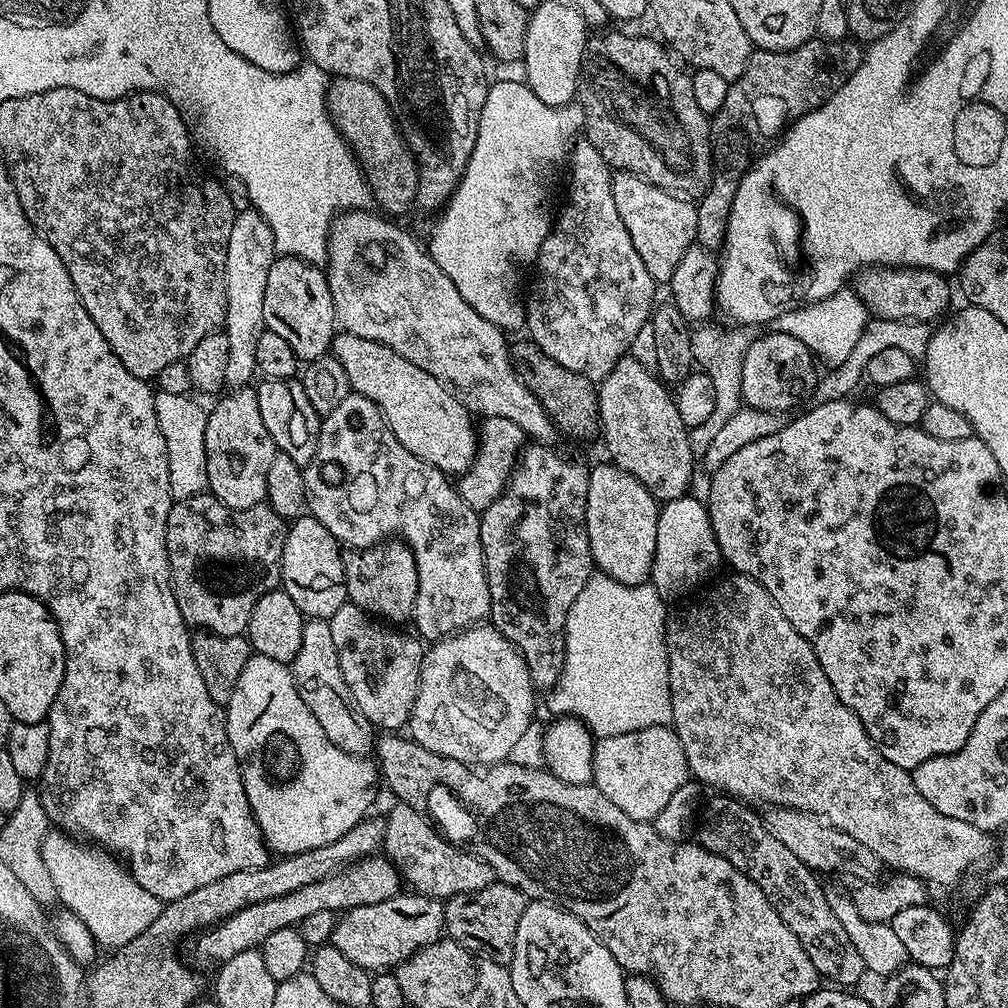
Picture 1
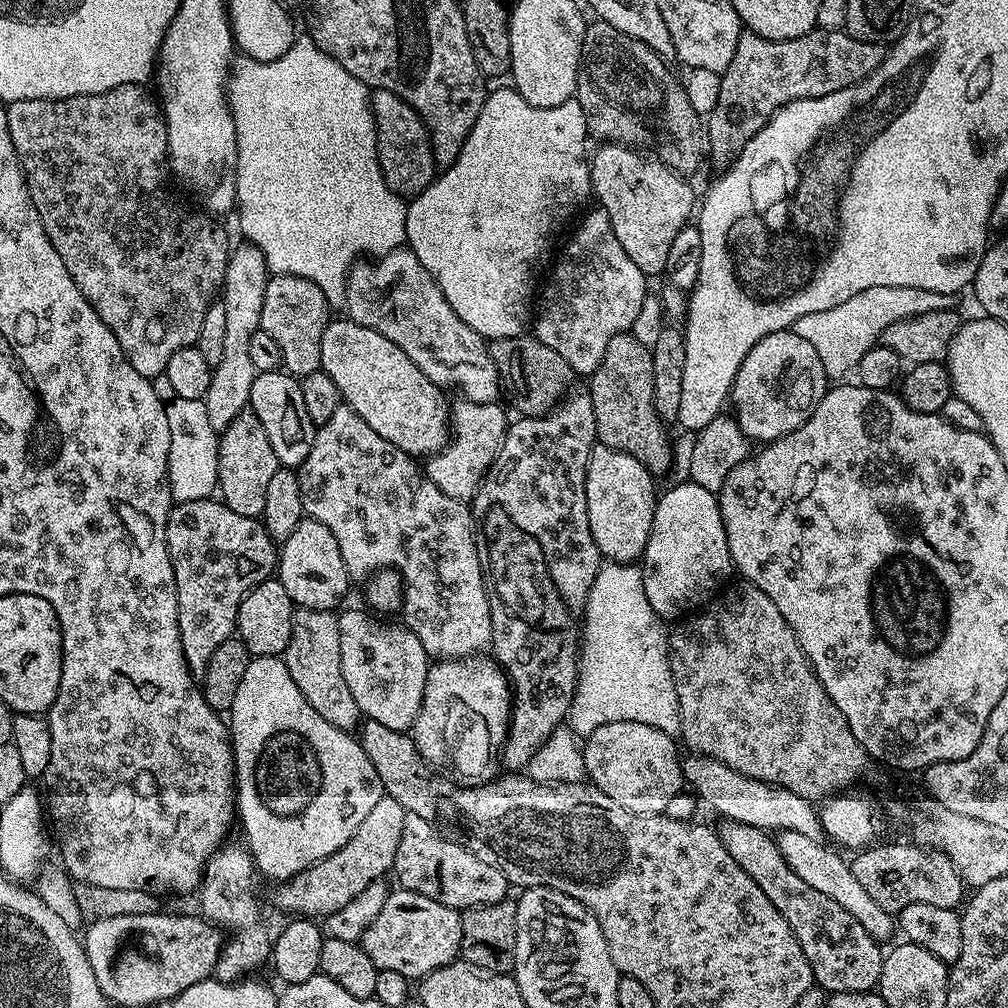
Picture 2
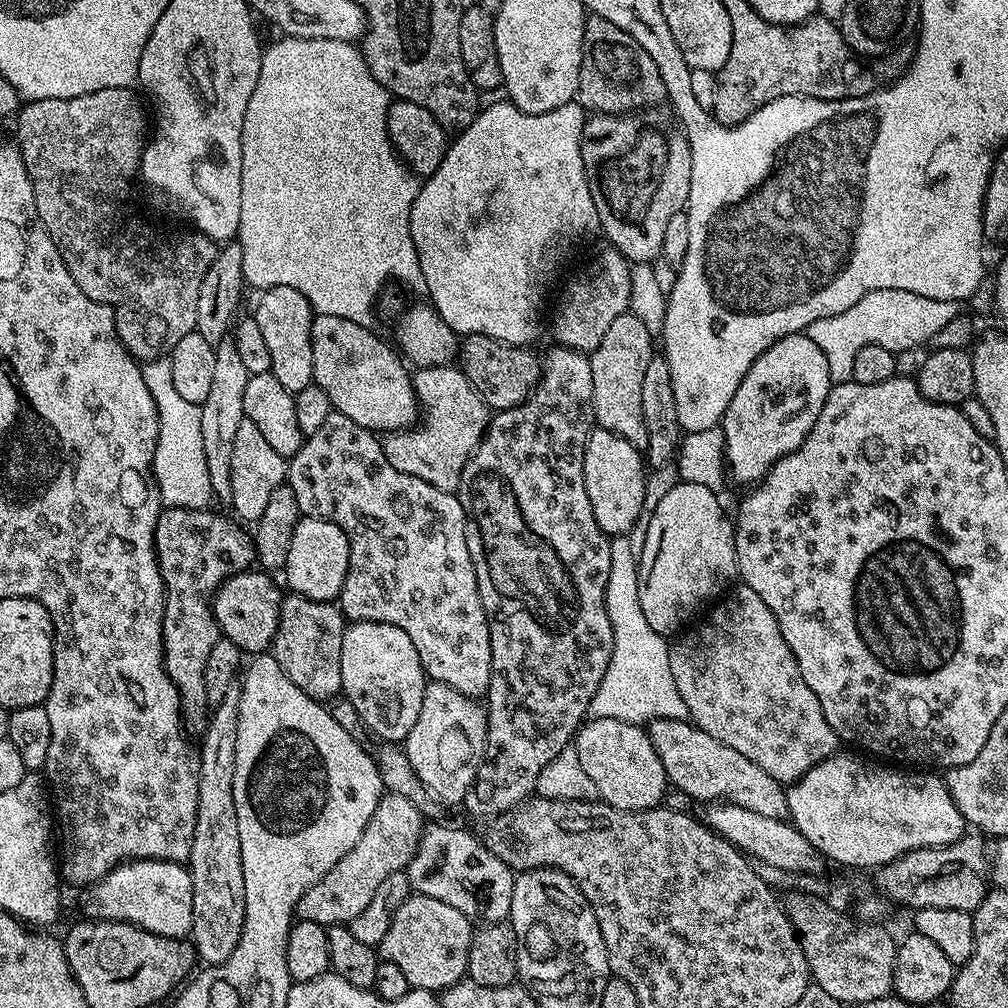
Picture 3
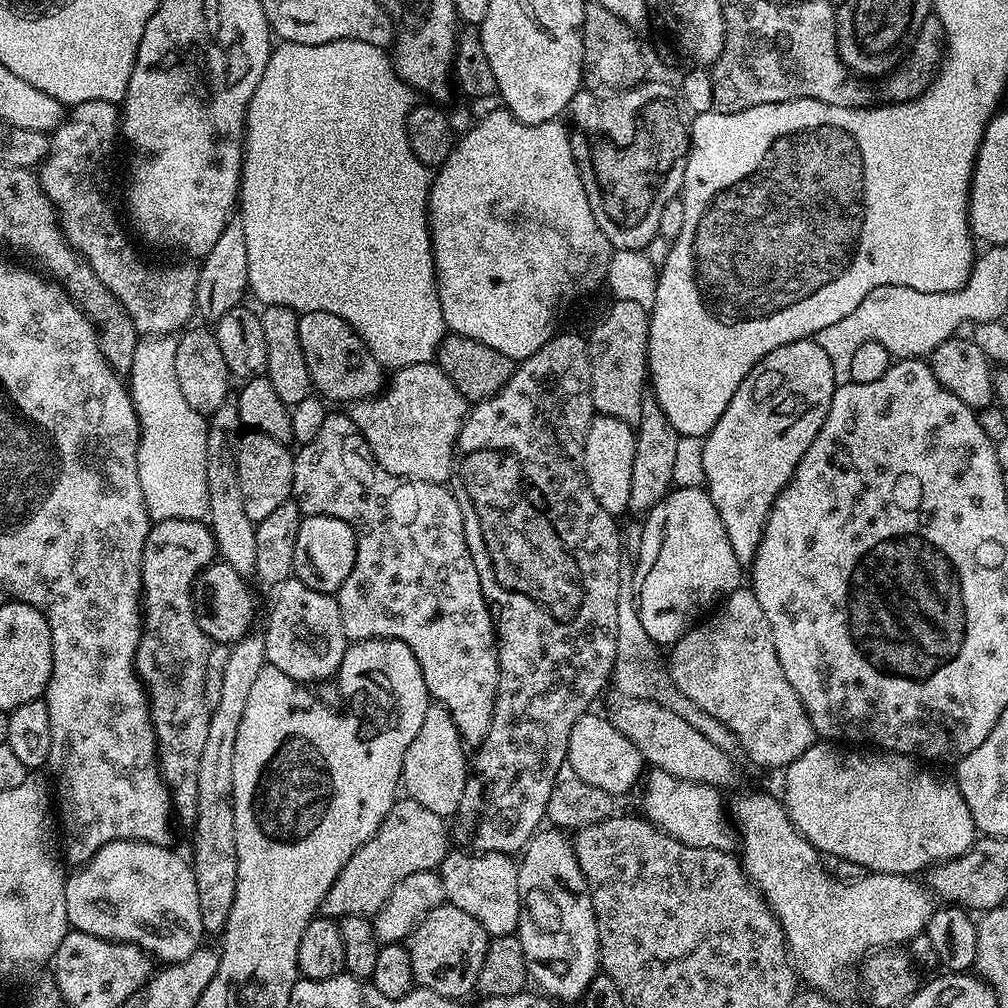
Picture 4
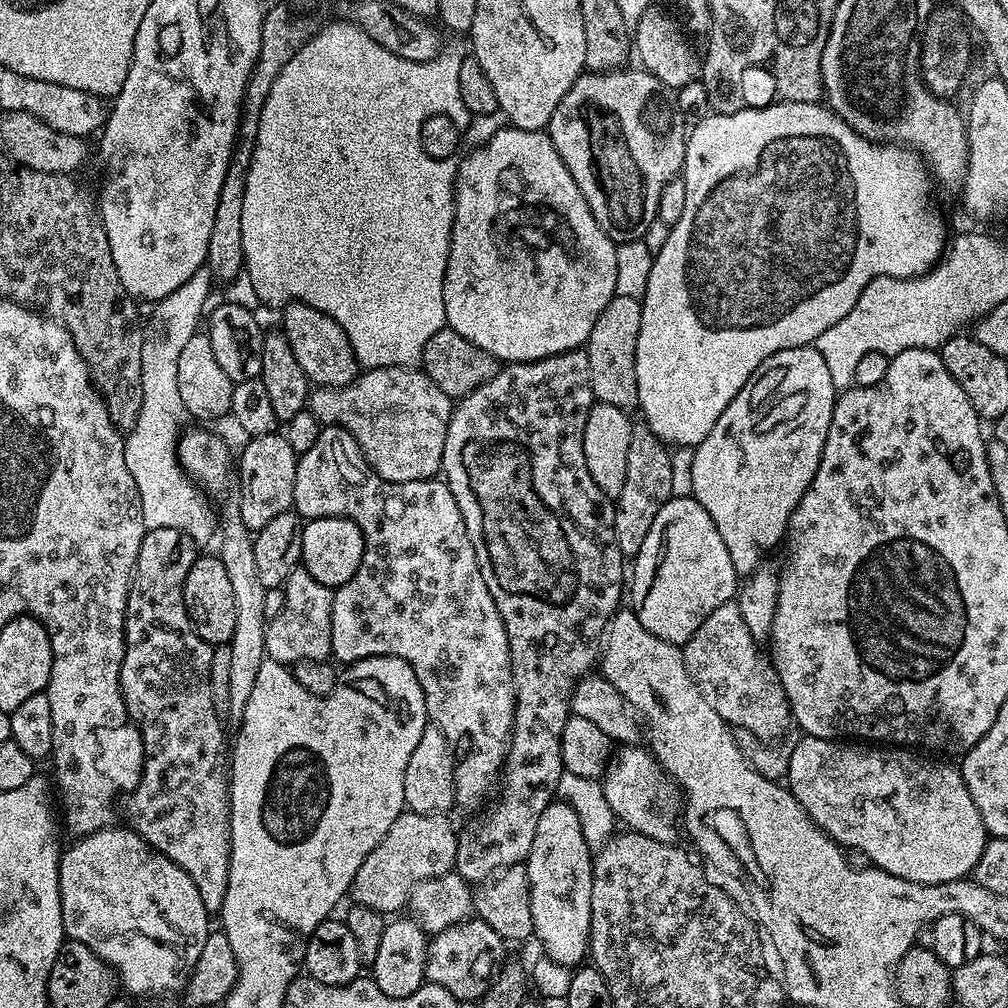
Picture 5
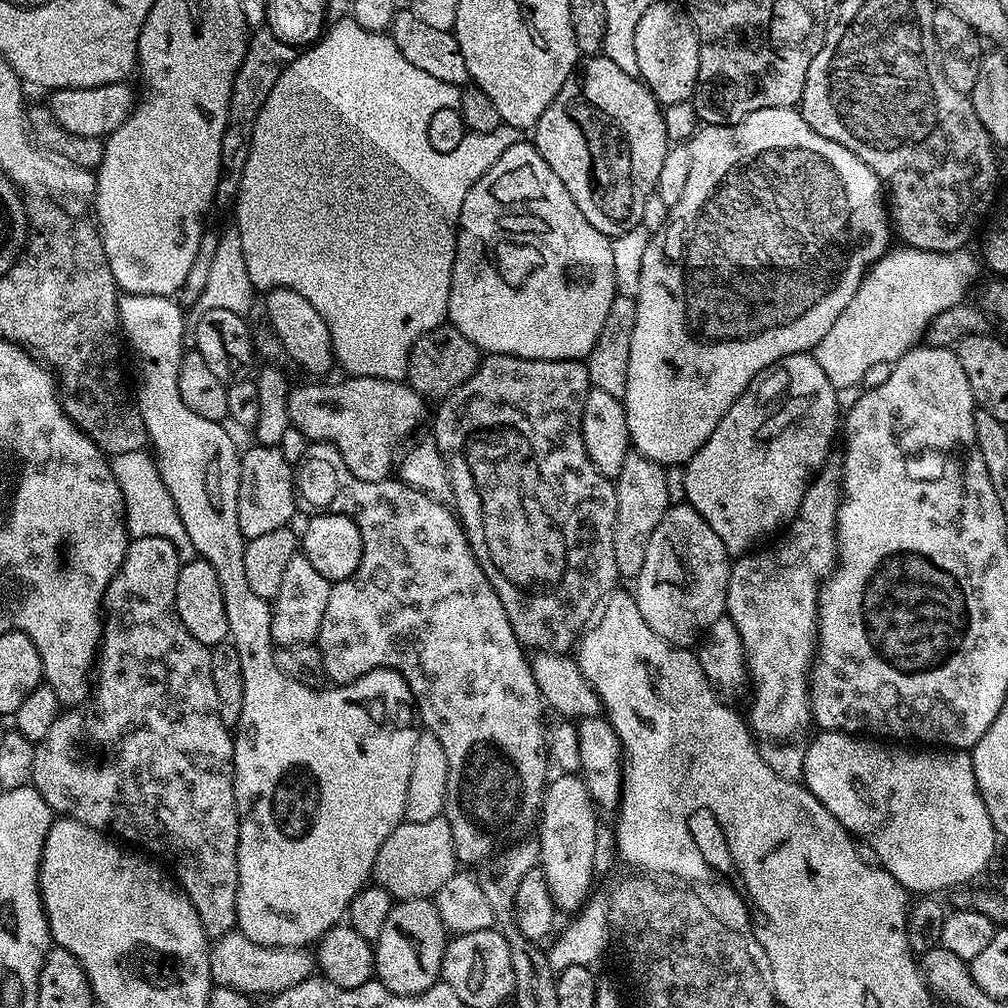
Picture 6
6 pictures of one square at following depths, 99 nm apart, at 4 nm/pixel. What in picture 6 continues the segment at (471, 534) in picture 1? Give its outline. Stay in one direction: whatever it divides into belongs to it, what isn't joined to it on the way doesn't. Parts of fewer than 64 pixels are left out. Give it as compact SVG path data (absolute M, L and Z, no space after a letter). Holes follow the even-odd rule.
M319 442L309 443L306 454L299 460L294 466L294 479L296 482L296 506L301 513L308 512L309 517L321 516L322 514L342 514L346 518L350 518L358 526L358 530L362 534L362 562L358 566L358 570L354 570L354 574L350 574L350 578L345 580L338 580L333 583L332 589L330 590L330 598L326 602L326 614L322 614L322 626L318 630L318 634L315 638L315 645L319 648L322 654L322 666L324 667L325 677L333 685L337 684L349 684L354 682L358 678L362 678L362 674L370 674L370 670L378 670L379 668L389 668L394 670L398 674L402 674L402 678L410 686L410 694L412 695L412 702L416 705L416 715L419 723L423 725L427 731L434 734L434 738L438 738L438 742L442 742L442 750L446 750L446 766L448 767L448 777L446 778L446 802L444 803L444 814L443 818L450 826L450 834L454 834L454 850L456 851L456 859L461 865L473 864L473 866L479 866L489 858L496 855L497 851L503 849L509 842L515 842L521 838L527 837L528 832L533 831L534 825L537 823L540 815L540 806L544 798L544 789L546 787L546 781L549 779L550 769L549 761L546 759L546 724L540 721L540 708L542 709L542 701L540 699L540 691L538 686L534 682L534 674L532 673L532 667L529 661L524 660L525 651L522 649L522 645L516 641L516 636L512 632L510 622L506 618L506 610L502 606L502 602L498 598L498 594L494 590L494 586L490 586L490 582L486 578L486 574L482 570L480 563L476 561L476 556L472 552L472 547L468 541L468 535L464 533L464 525L460 523L455 511L451 507L448 508L444 505L443 499L429 496L426 492L420 492L416 488L411 488L409 484L405 484L403 480L399 478L389 478L387 480L379 480L378 482L366 482L362 478L354 478L354 474L350 474L350 466L346 466L346 462L342 458L342 454L334 447L333 444L321 444Z

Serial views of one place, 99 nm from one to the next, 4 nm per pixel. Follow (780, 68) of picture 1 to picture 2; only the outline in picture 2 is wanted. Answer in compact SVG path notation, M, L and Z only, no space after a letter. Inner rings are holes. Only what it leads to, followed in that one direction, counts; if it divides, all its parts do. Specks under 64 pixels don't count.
M813 30L808 32L802 38L790 38L789 40L771 40L770 38L762 38L758 34L745 31L741 35L738 42L738 50L734 50L734 58L730 58L730 66L722 73L720 81L722 82L722 91L718 94L718 106L714 106L714 110L706 118L706 148L714 159L720 163L720 166L727 166L740 155L740 151L746 146L746 142L750 142L750 138L754 138L754 134L758 134L768 123L769 116L772 116L776 109L784 104L789 104L791 100L805 100L806 98L818 98L826 94L834 94L834 90L842 90L849 88L851 84L856 84L859 80L865 80L867 76L874 71L884 60L886 48L884 44L871 44L869 40L857 40L855 36L849 36L847 31L839 32L821 32Z

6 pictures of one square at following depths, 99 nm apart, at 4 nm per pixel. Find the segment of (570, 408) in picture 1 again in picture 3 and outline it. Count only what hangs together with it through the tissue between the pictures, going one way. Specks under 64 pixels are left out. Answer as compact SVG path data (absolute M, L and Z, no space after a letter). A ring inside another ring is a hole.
M470 334L463 337L458 344L458 367L466 374L466 378L472 383L472 389L487 402L489 409L503 410L513 408L528 399L533 388L540 383L542 375L542 360L532 353L533 349L519 344L503 344L501 340L490 338L486 334Z

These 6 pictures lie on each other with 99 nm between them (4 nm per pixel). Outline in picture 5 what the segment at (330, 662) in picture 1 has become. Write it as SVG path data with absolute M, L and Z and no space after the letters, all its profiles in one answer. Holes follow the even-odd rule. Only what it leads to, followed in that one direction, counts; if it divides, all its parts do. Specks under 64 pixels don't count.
M298 566L286 578L282 595L284 595L284 605L280 608L280 613L276 617L267 621L264 629L264 650L269 660L277 660L278 663L291 666L300 660L328 660L332 656L330 646L330 614L332 613L333 589L322 586L318 578L310 578L310 574Z

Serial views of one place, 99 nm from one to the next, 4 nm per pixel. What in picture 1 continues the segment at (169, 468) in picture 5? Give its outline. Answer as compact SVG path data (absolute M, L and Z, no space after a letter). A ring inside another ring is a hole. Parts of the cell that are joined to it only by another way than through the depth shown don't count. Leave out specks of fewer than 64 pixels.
M157 391L154 395L154 410L162 438L166 442L166 458L170 466L170 490L173 501L199 496L207 489L206 474L206 422L208 412L191 395L166 394Z

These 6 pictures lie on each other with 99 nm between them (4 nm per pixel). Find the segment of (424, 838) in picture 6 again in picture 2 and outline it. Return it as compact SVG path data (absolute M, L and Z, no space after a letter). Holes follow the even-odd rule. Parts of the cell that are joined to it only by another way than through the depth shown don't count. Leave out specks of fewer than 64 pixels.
M386 795L383 796L375 804L374 810L370 810L370 814L366 814L362 826L358 826L358 830L354 830L354 834L350 838L350 842L346 842L346 846L342 846L334 854L322 858L317 864L302 870L296 876L277 883L275 885L277 898L284 900L286 907L292 908L291 915L296 918L323 918L342 910L342 906L346 906L346 902L358 898L358 894L362 894L362 890L370 887L375 880L387 877L387 872L389 875L393 871L398 854L398 841L402 838L402 822L405 815L406 810L397 800Z

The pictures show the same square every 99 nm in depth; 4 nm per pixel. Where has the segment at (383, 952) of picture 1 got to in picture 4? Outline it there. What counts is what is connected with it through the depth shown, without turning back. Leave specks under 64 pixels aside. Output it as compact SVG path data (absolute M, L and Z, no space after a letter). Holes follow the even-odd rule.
M450 903L428 909L406 941L412 967L412 979L421 988L434 990L434 994L460 1000L475 989L482 962L486 962L486 950L490 937L477 920L470 918L466 910Z

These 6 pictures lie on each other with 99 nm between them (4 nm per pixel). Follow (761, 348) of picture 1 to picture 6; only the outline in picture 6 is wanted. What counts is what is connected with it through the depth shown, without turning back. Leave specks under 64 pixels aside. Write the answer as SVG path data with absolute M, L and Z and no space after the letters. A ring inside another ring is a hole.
M815 355L784 356L753 378L734 406L726 410L722 422L714 426L714 434L688 459L683 469L685 501L710 522L710 530L722 538L722 546L729 554L755 549L763 536L779 533L798 515L809 484L829 463L832 435L838 432L836 396L837 388L822 374Z

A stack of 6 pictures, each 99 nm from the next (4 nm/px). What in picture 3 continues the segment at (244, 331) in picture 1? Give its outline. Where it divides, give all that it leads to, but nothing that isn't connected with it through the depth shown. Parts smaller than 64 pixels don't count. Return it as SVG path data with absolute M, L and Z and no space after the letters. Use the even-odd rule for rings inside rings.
M226 338L220 344L215 345L216 353L214 354L214 379L210 382L210 395L206 402L200 405L202 414L202 446L206 453L206 466L210 474L210 486L212 487L213 497L217 501L231 501L232 494L230 488L230 461L232 451L234 451L234 437L238 426L244 419L244 407L242 406L242 397L246 395L246 382L248 381L248 371L242 363L242 357L236 349L235 339Z

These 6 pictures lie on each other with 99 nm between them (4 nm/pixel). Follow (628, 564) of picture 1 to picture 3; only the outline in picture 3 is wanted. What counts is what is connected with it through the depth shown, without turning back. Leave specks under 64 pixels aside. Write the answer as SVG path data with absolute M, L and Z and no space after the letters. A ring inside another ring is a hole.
M596 426L588 435L588 441L584 447L584 481L586 482L586 494L590 498L590 510L594 510L594 518L598 526L609 536L624 536L645 515L644 499L646 498L646 460L641 449L630 446L626 438L614 434L610 430Z

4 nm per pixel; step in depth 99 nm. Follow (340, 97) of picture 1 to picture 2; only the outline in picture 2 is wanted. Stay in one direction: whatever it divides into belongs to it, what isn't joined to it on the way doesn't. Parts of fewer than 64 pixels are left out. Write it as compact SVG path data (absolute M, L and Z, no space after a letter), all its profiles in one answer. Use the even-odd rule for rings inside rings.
M377 88L371 97L372 113L376 119L378 158L386 186L405 198L417 196L438 175L438 165L432 153L432 137L428 135L424 119L402 97L390 90Z

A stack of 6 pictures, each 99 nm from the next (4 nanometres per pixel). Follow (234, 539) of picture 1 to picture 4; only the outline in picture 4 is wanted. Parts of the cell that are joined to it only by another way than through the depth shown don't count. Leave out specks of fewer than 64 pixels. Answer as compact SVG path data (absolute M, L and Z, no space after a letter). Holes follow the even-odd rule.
M170 518L169 520L155 521L148 529L148 537L142 550L142 574L140 575L140 591L142 593L142 627L140 629L140 641L136 651L136 675L140 678L140 683L144 686L144 691L148 693L148 709L152 715L152 725L156 735L156 759L160 761L160 777L164 779L164 785L168 787L169 794L172 795L172 811L175 819L180 820L188 826L195 825L198 814L198 761L202 759L202 750L206 743L206 734L210 731L210 718L212 709L206 702L206 666L208 665L208 655L212 649L213 641L198 626L198 618L194 614L192 605L192 585L196 582L196 577L200 571L208 567L217 559L216 539L212 536L212 530L203 520L187 520L186 518Z

